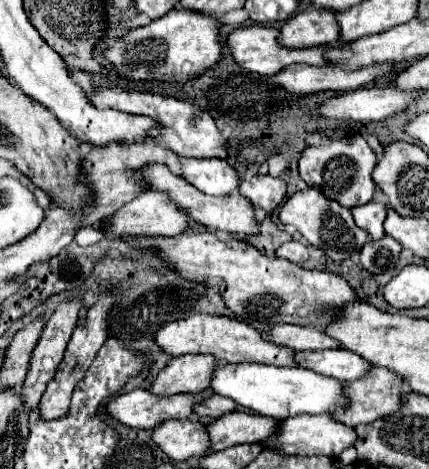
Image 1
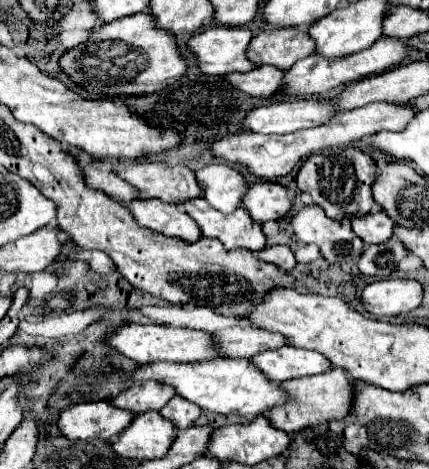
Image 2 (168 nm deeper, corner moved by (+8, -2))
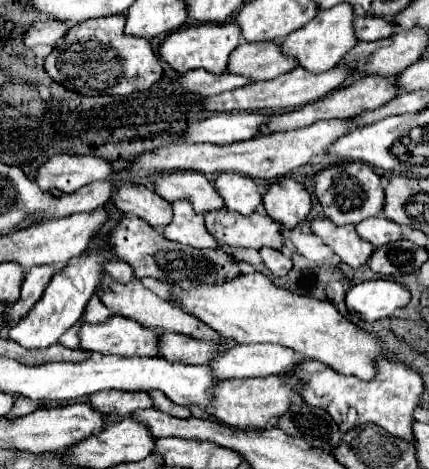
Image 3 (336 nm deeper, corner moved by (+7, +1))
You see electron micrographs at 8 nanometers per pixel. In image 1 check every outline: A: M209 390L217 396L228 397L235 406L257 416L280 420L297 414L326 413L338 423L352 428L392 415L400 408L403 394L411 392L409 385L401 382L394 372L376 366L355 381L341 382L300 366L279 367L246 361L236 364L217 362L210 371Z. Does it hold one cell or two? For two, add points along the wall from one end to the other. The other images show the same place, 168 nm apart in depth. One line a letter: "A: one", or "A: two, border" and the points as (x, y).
A: two, border (343, 382), (342, 389), (347, 402), (328, 413)

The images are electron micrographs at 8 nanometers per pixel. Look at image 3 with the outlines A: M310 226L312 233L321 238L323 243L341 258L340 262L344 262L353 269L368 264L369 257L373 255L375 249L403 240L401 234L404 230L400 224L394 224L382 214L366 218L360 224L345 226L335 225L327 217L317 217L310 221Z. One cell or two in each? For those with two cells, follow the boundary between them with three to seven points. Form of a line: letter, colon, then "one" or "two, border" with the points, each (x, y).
A: two, border (356, 225), (355, 231), (375, 248)

